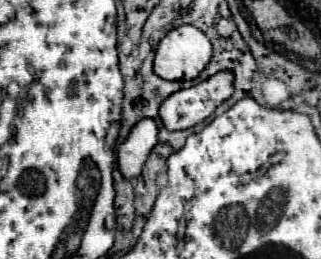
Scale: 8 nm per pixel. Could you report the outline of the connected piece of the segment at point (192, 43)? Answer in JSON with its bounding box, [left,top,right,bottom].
[154,25,212,81]

